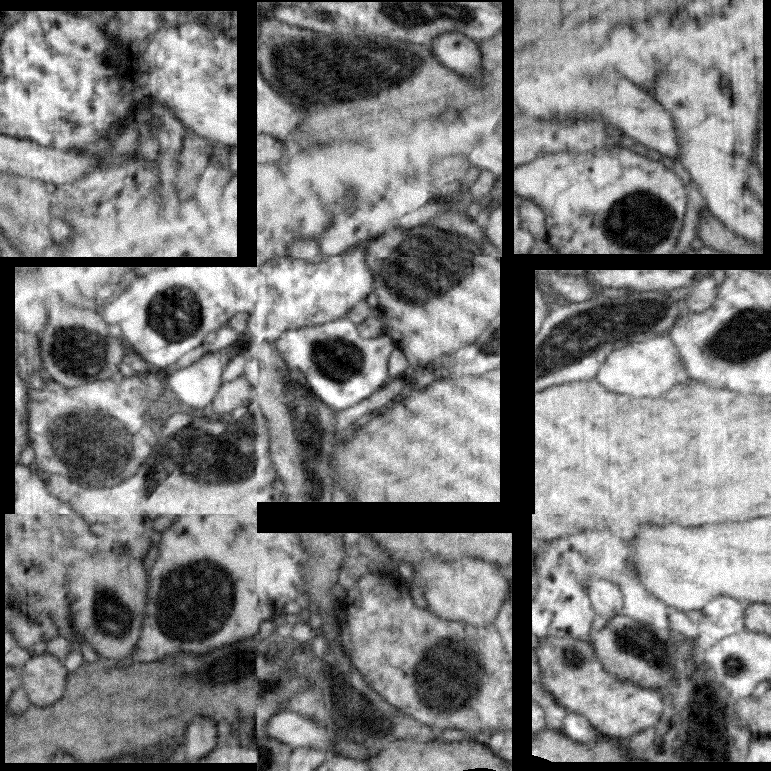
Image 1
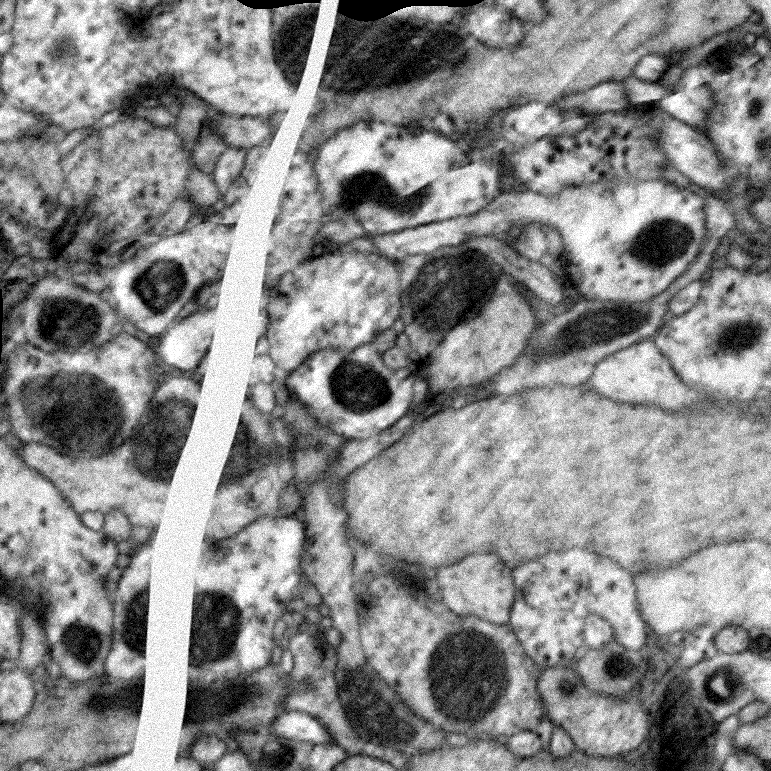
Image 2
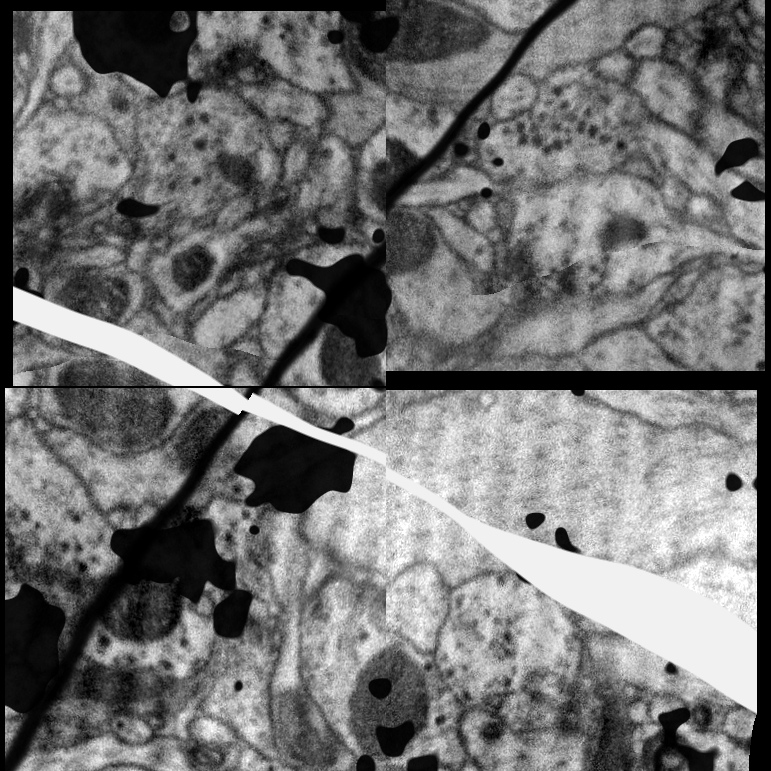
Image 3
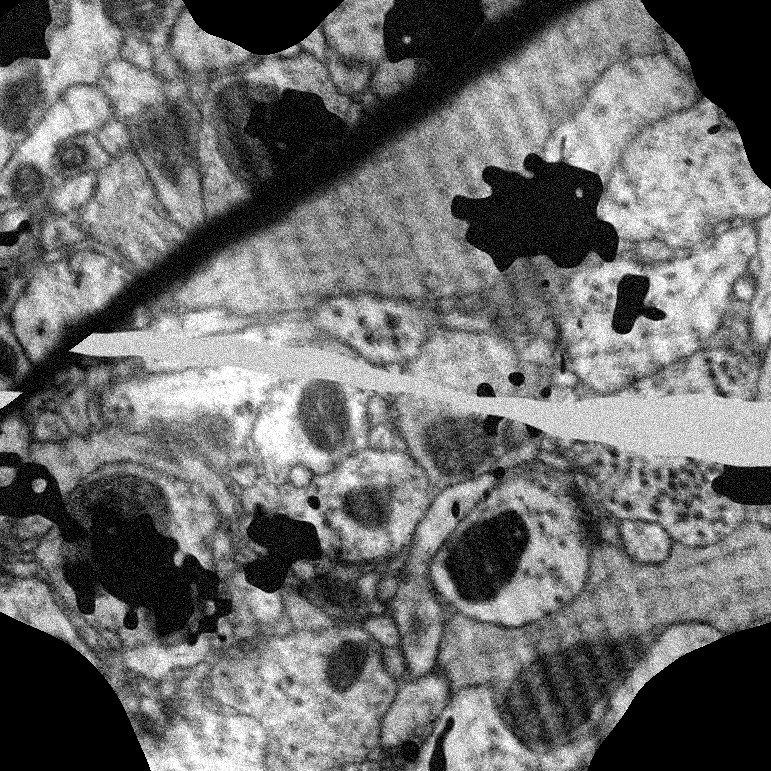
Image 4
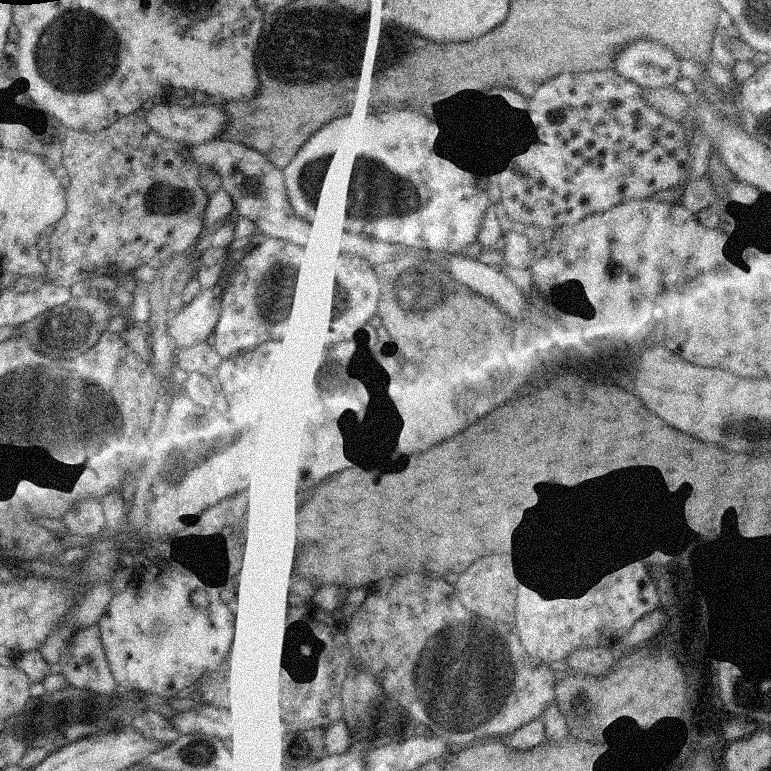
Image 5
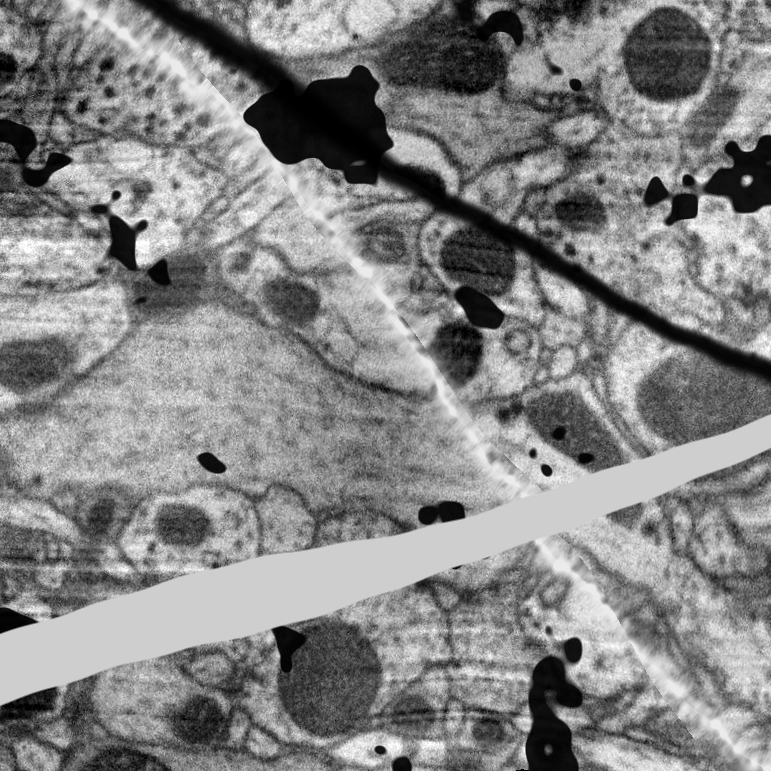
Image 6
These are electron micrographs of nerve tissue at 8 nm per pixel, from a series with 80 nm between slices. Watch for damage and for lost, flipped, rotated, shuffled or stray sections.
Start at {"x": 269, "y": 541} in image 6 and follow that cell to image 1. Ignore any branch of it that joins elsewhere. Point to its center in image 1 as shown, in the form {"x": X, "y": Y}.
{"x": 470, "y": 591}

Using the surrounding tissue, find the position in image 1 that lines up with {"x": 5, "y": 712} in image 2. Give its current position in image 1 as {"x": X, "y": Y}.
{"x": 39, "y": 693}

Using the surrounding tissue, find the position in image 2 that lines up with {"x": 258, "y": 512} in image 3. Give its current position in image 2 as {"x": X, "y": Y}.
{"x": 295, "y": 530}

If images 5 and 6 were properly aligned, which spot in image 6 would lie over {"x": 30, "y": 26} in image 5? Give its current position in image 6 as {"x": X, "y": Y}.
{"x": 715, "y": 26}

